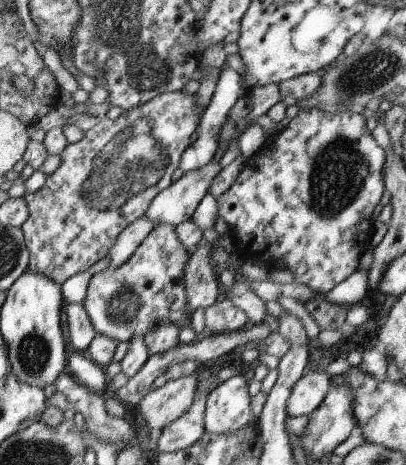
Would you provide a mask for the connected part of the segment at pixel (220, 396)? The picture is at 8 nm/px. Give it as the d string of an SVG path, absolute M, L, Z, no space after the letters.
M241 375L233 376L210 390L203 411L205 433L216 435L237 432L245 426L258 426L258 418L251 416L247 384Z

